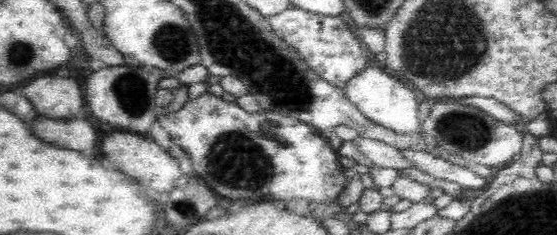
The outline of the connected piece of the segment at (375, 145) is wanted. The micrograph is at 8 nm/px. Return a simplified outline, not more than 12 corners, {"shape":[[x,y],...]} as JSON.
{"shape":[[384,142],[355,143],[376,166],[395,171],[414,168],[402,152]]}

